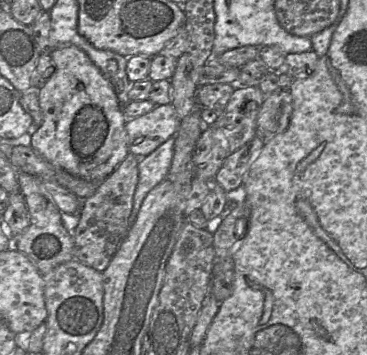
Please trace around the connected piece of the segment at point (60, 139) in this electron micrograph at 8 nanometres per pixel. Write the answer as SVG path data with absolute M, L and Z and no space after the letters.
M68 44L57 46L50 55L55 70L44 86L39 88L39 103L44 118L41 126L29 135L29 144L49 162L70 174L101 182L129 153L128 135L125 129L128 118L113 85L91 61L86 52L75 45Z

